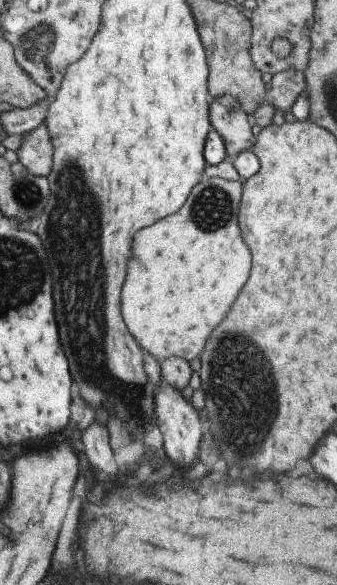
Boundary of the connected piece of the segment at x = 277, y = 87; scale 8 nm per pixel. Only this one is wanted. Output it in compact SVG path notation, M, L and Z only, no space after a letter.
M278 72L270 79L270 89L265 93L265 103L272 104L275 109L280 109L283 113L290 110L300 91L306 87L306 81L302 77L302 72Z

